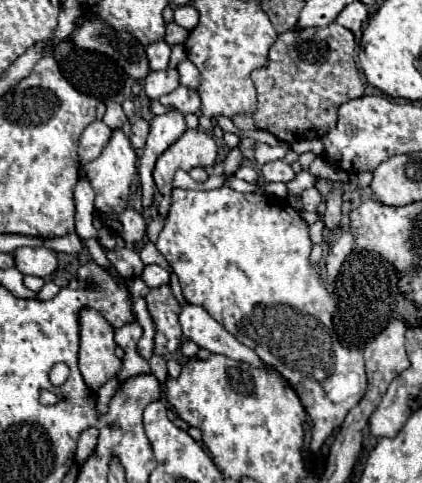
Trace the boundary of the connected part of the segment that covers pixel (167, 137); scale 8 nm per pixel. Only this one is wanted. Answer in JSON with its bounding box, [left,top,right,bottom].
[139,111,187,205]

